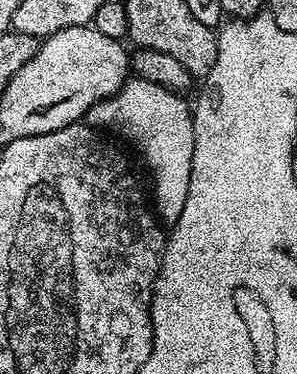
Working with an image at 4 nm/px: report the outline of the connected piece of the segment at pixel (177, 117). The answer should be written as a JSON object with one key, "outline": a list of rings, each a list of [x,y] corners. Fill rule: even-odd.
{"outline":[[[132,75],[114,96],[96,101],[86,114],[87,124],[97,130],[105,134],[117,133],[120,137],[129,137],[132,140],[133,147],[140,152],[140,157],[152,176],[150,197],[154,202],[154,212],[168,227],[175,225],[178,214],[186,207],[186,195],[190,191],[190,171],[194,159],[194,123],[192,109],[184,99],[173,89]]]}

